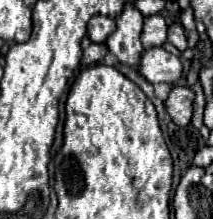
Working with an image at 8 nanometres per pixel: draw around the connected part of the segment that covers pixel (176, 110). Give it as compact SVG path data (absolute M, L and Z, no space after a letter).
M175 85L165 101L165 109L169 117L173 119L175 125L185 127L191 121L191 111L193 111L193 91L189 87Z

